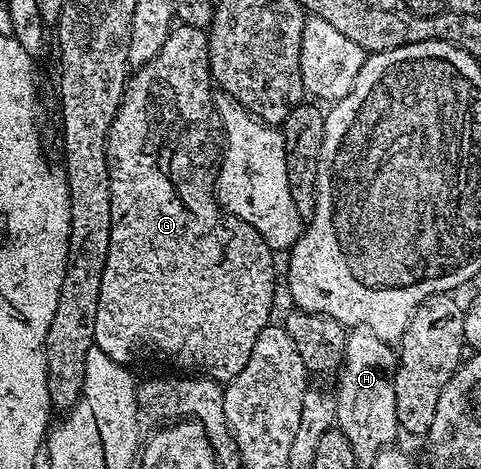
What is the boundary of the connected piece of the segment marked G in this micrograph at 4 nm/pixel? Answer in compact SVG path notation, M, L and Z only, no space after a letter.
M177 23L172 31L168 33L166 42L162 46L159 54L150 62L139 65L129 75L128 82L124 85L124 99L120 102L120 108L116 112L114 122L108 127L107 150L108 169L110 170L110 190L112 191L112 225L110 226L110 254L106 254L106 270L102 270L102 290L98 294L98 318L94 318L94 344L104 350L116 363L132 366L132 363L139 356L144 356L147 352L153 352L156 356L165 356L170 363L177 364L180 368L193 368L196 371L193 373L199 374L201 377L211 378L217 382L227 382L239 374L242 366L246 366L246 362L250 362L250 350L254 350L254 342L258 342L258 334L263 328L267 328L273 319L272 299L276 296L276 268L272 265L274 250L262 238L262 234L258 234L258 230L254 230L254 226L250 226L245 220L238 219L237 216L226 214L220 206L220 201L216 199L216 173L218 171L218 161L222 156L221 136L222 129L216 115L216 106L214 103L212 70L208 67L208 33L203 28L195 28L189 24Z

